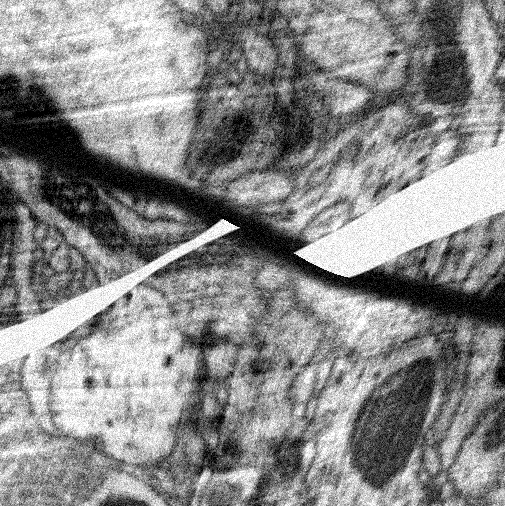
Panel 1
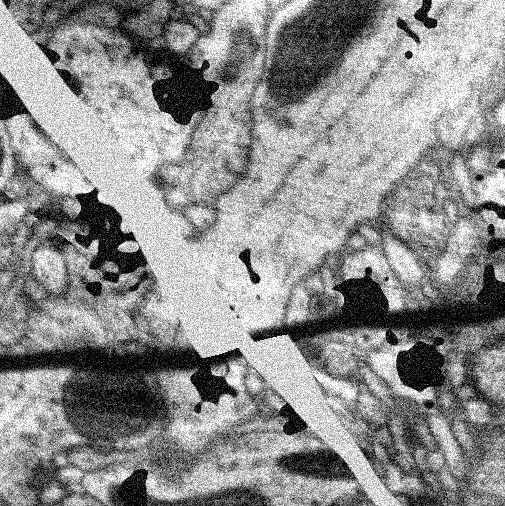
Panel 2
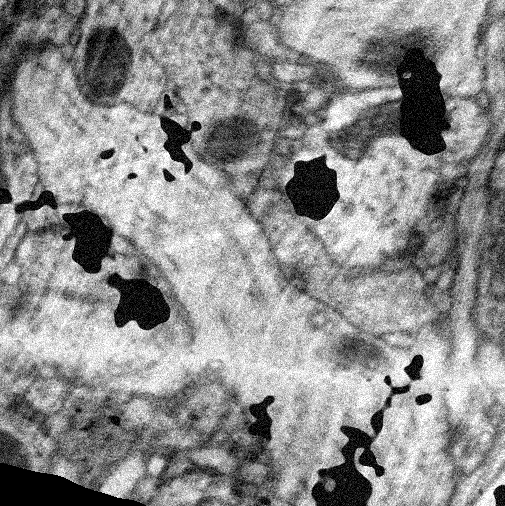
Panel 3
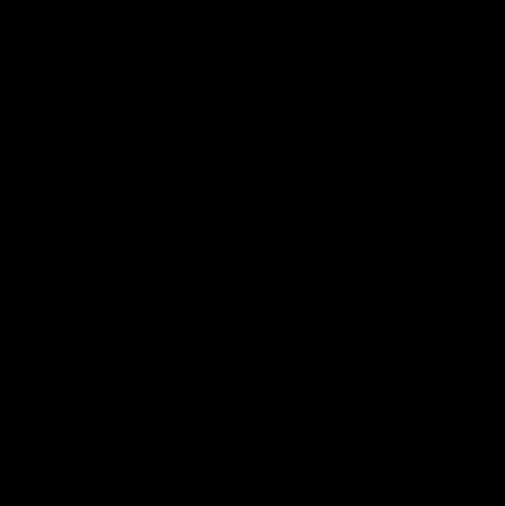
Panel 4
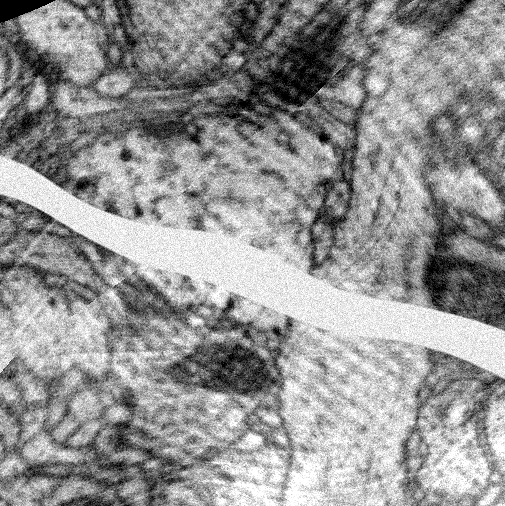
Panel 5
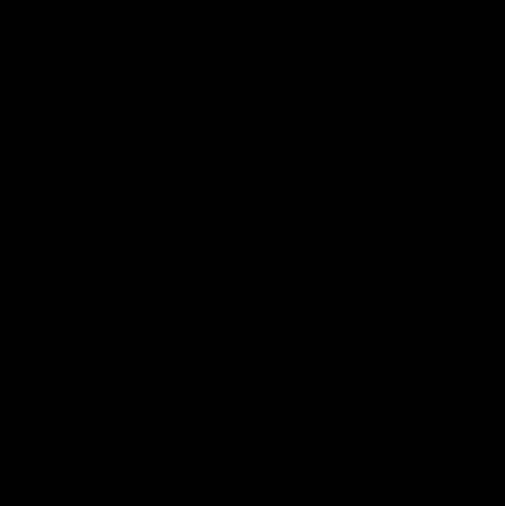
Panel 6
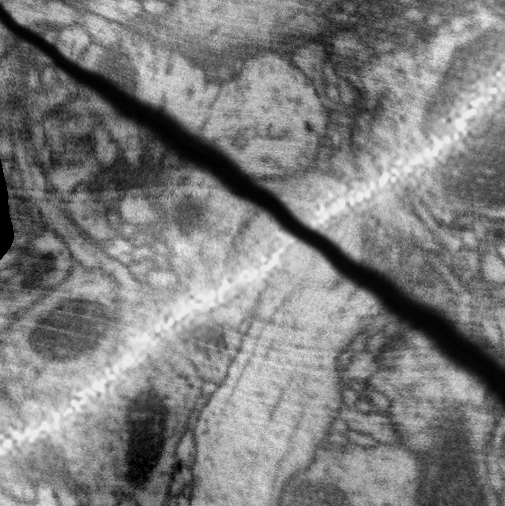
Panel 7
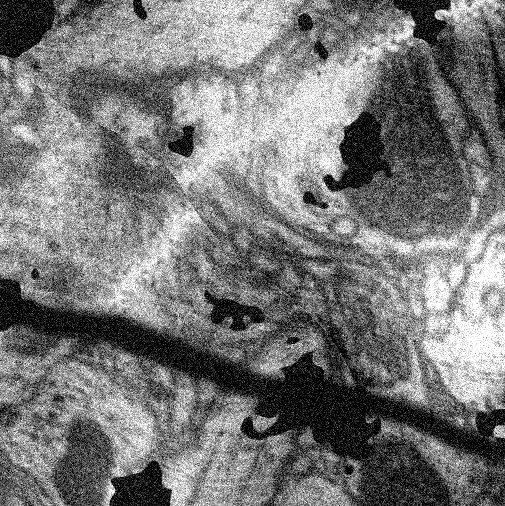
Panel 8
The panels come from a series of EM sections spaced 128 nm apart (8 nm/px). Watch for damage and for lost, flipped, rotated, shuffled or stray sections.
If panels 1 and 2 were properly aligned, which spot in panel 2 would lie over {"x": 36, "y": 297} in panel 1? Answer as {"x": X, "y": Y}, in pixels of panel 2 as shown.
{"x": 145, "y": 6}

